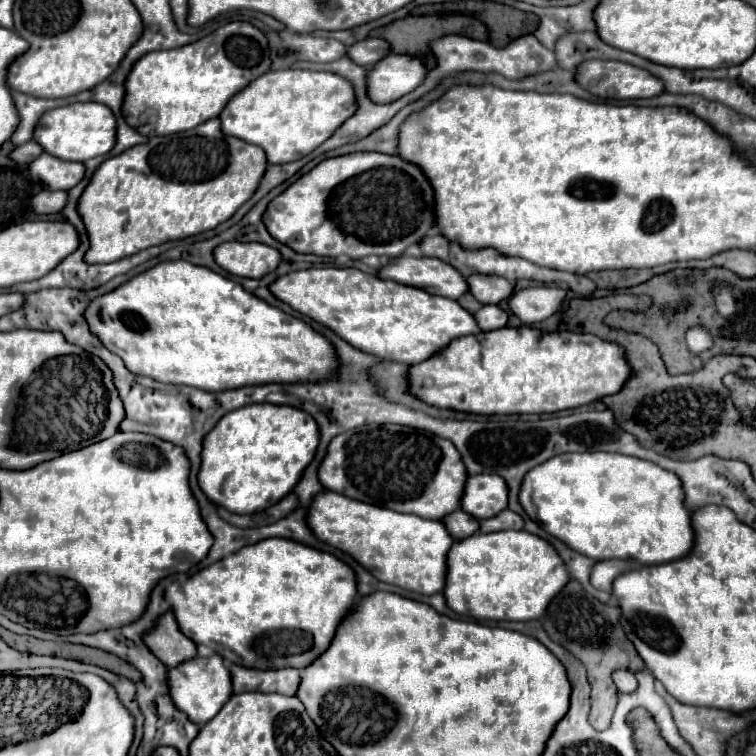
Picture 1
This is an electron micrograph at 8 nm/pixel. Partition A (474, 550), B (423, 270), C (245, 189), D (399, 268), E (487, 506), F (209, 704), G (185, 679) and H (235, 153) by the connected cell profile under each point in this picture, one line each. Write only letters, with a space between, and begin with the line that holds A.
A
B D
C H
E
F G

